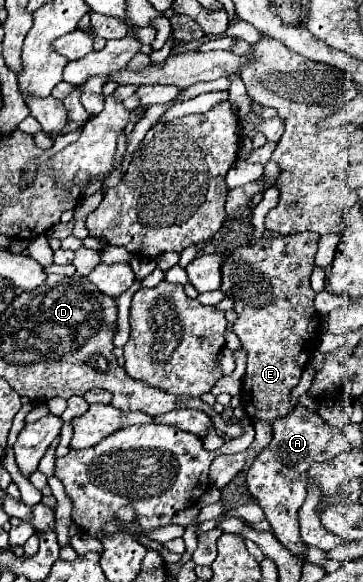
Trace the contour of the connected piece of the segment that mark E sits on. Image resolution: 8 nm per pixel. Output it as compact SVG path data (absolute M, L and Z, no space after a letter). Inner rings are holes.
M314 232L266 236L250 246L238 248L234 254L222 256L220 290L234 298L238 320L232 330L248 350L248 366L242 378L242 406L254 424L256 438L246 452L214 458L210 482L216 488L230 484L242 472L244 464L266 448L272 440L272 422L294 410L290 390L300 382L320 342L320 316L314 308L316 292L310 288L318 238Z

